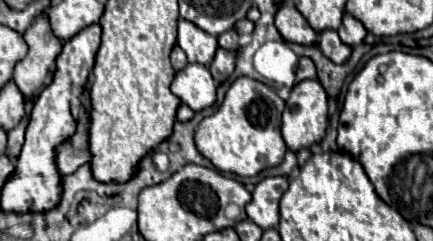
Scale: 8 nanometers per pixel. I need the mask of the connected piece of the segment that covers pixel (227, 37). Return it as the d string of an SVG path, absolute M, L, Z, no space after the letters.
M232 29L232 31L226 31L218 37L218 45L224 47L224 49L230 49L230 51L236 51L240 45L238 45L238 33Z

